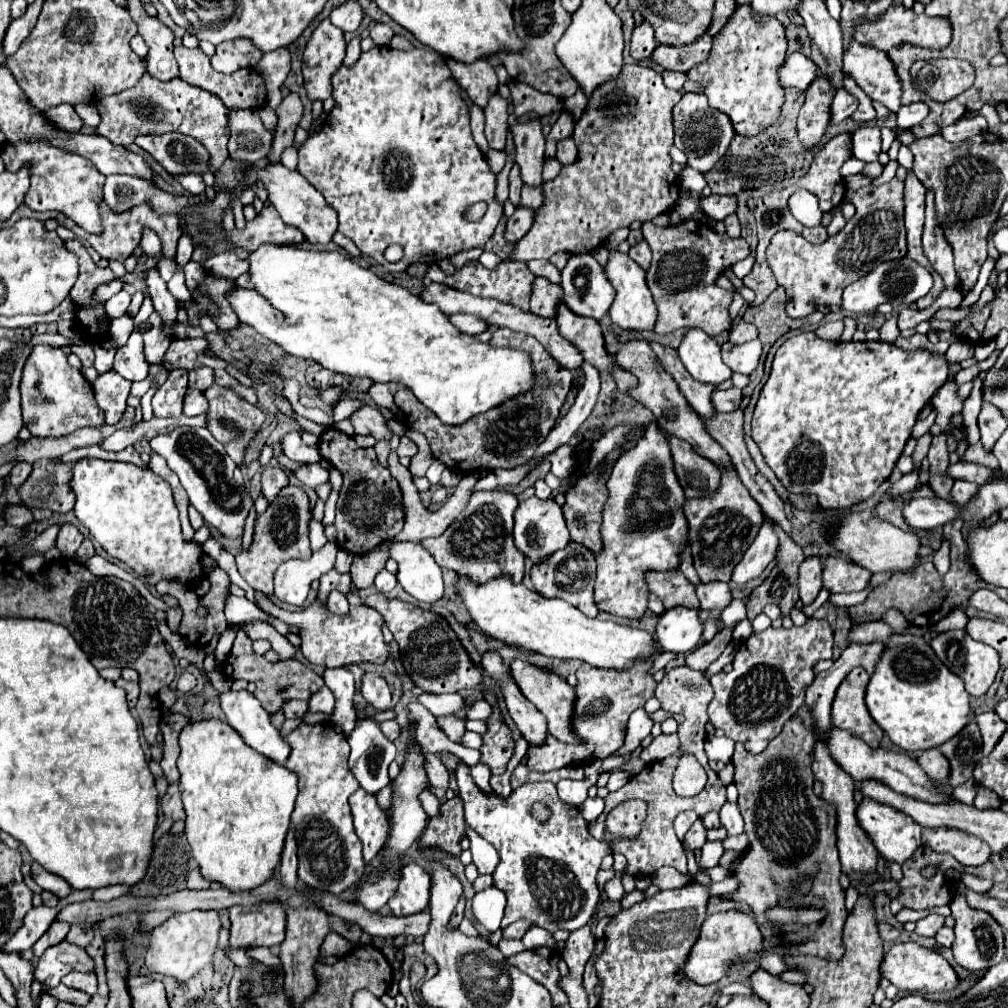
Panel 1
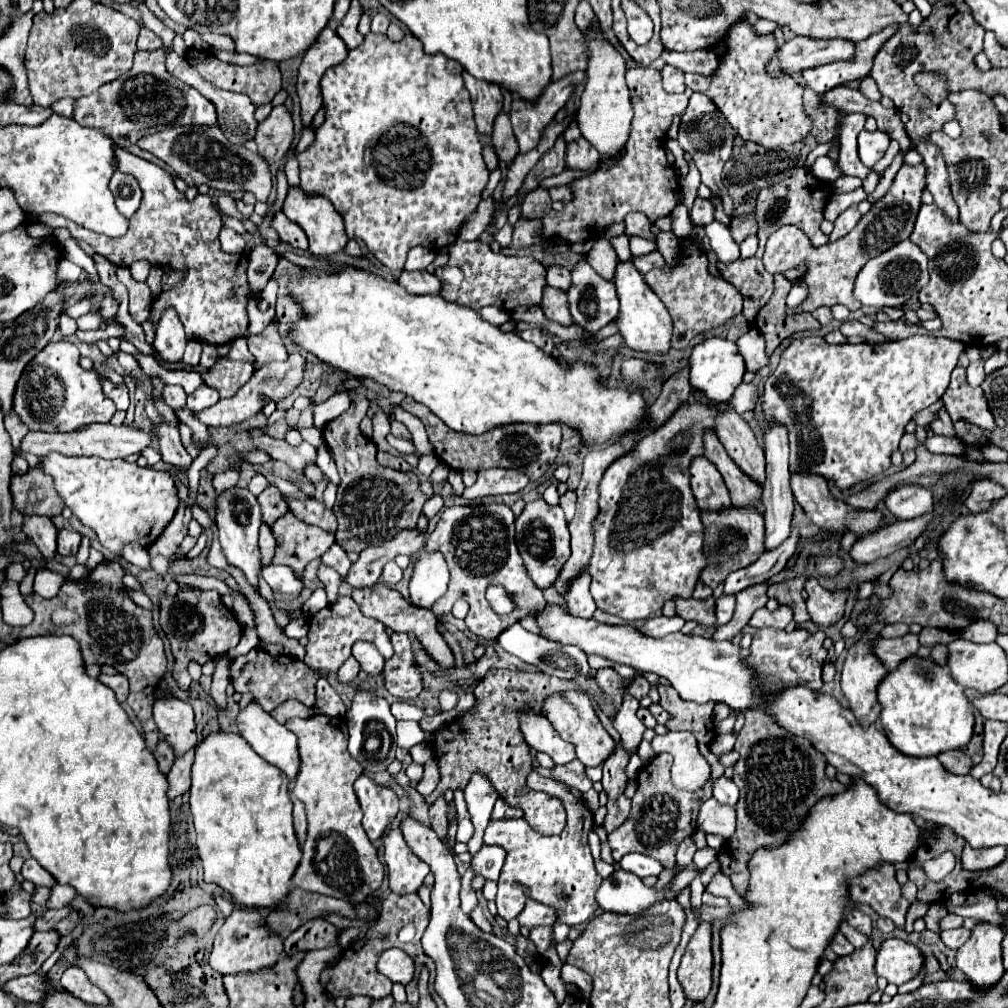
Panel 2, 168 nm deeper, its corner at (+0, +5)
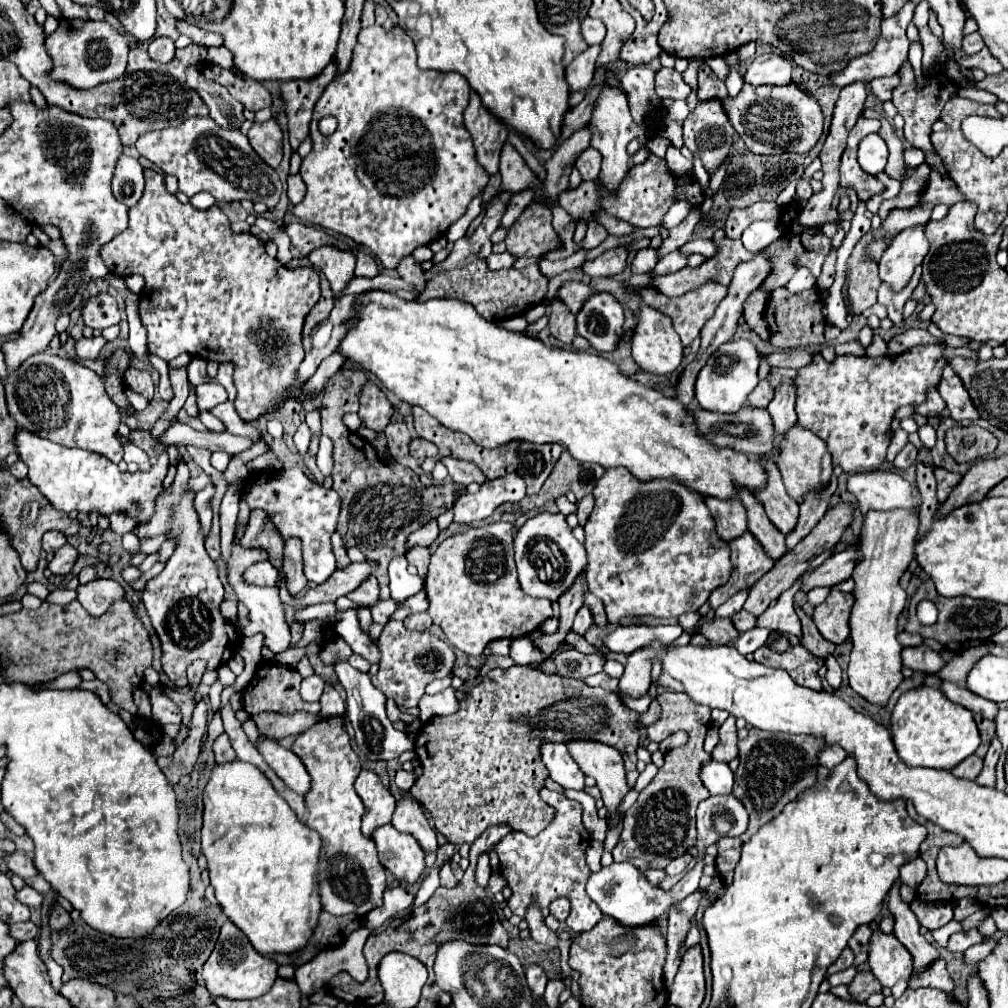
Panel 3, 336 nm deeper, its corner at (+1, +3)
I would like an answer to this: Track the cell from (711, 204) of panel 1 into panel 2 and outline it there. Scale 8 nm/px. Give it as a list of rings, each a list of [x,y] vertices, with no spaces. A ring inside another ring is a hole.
[[[695,198],[695,204],[691,208],[691,214],[689,214],[691,222],[695,226],[707,226],[713,222],[713,204],[711,200],[705,200],[705,198]]]

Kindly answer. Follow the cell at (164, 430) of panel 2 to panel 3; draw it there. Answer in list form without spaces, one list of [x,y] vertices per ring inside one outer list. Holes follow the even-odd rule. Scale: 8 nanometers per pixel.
[[[180,460],[172,488],[161,492],[157,498],[152,524],[134,530],[138,538],[152,538],[165,533],[170,540],[176,540],[172,560],[168,560],[166,568],[146,584],[142,602],[162,642],[162,668],[178,688],[188,686],[186,670],[194,660],[206,660],[208,668],[224,666],[236,654],[242,640],[236,626],[218,610],[224,600],[224,588],[214,560],[204,550],[202,524],[193,504],[195,493],[189,490],[188,480],[188,464]]]

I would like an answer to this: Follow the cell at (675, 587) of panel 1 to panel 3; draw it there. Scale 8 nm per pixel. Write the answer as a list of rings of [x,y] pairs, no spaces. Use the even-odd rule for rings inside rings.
[[[700,618],[696,630],[712,644],[730,644],[730,640],[738,636],[730,618]]]

